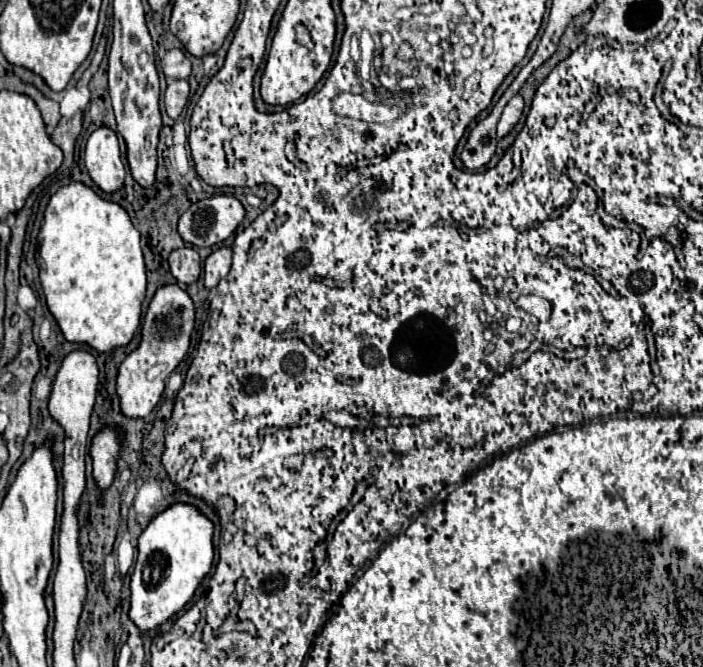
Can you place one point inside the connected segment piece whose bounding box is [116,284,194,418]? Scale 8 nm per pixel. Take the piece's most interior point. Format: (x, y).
(169, 321)

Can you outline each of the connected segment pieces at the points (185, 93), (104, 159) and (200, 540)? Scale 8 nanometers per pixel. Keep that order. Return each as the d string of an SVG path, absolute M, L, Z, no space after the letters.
M170 80L166 94L164 94L164 106L166 106L166 114L170 118L178 118L188 102L190 96L190 84L188 80Z
M98 128L90 134L86 142L84 162L90 178L102 192L114 194L124 186L126 168L122 164L118 138L110 128Z
M176 502L162 510L138 538L138 560L132 572L130 620L140 630L156 628L184 608L212 568L214 524L196 506Z

